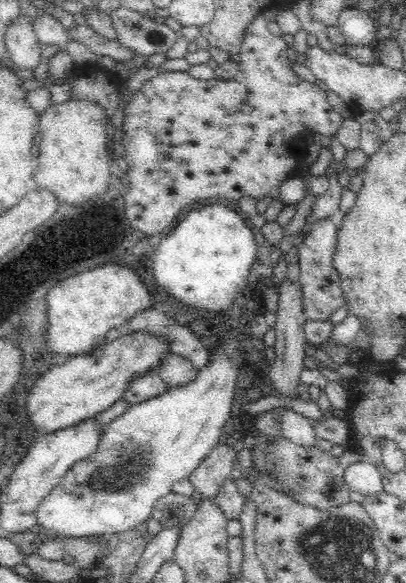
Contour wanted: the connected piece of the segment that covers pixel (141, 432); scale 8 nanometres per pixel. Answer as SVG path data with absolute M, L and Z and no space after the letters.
M239 336L230 337L226 343L218 345L220 349L214 353L210 352L210 361L198 371L198 377L194 381L190 381L188 385L182 385L182 387L169 388L166 393L158 394L156 397L150 397L142 403L131 404L130 409L116 417L112 423L104 425L103 432L103 441L100 441L98 444L98 449L82 459L82 461L76 461L68 471L64 474L64 477L58 482L58 485L54 486L54 489L40 502L40 505L36 510L37 524L44 529L50 529L51 532L55 532L60 537L82 537L82 536L93 536L93 535L105 535L106 537L120 533L130 528L133 528L135 525L146 522L147 519L152 517L151 511L154 505L154 502L165 495L168 495L172 491L173 483L180 481L181 479L187 478L197 467L198 464L214 449L219 443L219 436L221 436L222 428L225 427L226 422L235 415L236 403L237 400L234 397L236 393L236 378L238 377L239 367L242 364L241 351L239 348L241 340Z

